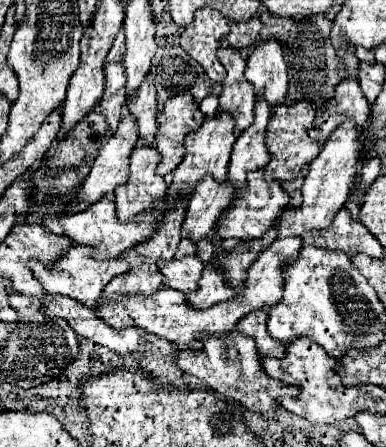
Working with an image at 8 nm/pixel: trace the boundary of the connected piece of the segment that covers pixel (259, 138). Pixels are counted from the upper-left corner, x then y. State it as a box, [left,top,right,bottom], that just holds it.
[228,98,272,188]

